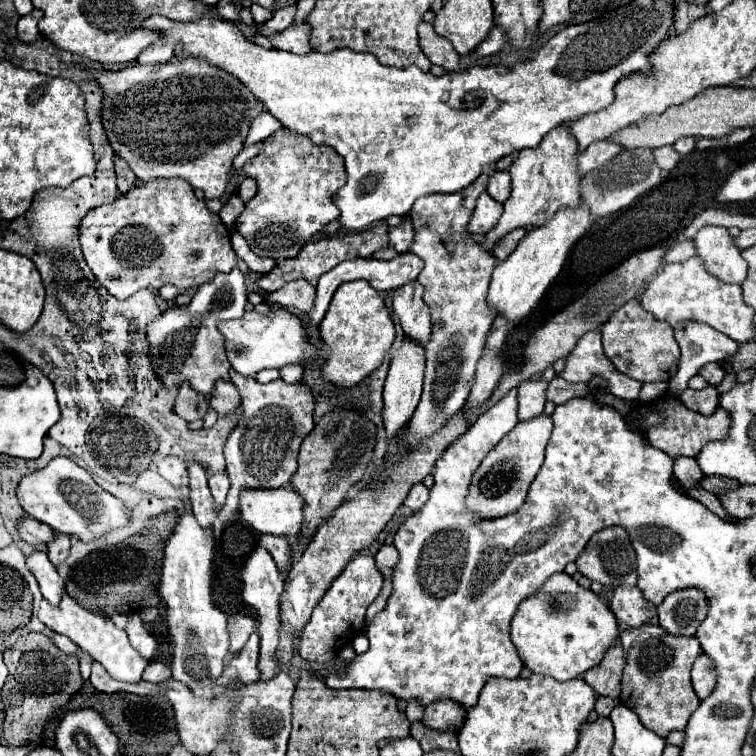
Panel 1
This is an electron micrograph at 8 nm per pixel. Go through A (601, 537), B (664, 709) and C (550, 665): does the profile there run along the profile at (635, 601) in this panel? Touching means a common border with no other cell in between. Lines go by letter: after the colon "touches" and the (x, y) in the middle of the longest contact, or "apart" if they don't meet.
A: touches (624, 584)
B: touches (643, 624)
C: touches (613, 614)

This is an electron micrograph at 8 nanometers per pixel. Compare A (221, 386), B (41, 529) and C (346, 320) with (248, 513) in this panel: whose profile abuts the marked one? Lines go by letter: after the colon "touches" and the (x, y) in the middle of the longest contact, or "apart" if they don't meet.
A: apart
B: apart
C: apart

